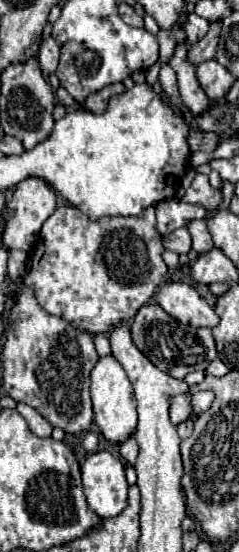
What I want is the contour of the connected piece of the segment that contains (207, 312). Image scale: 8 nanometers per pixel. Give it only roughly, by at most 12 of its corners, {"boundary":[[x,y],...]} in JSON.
{"boundary":[[185,282],[157,290],[157,304],[195,328],[219,324],[215,310]]}

